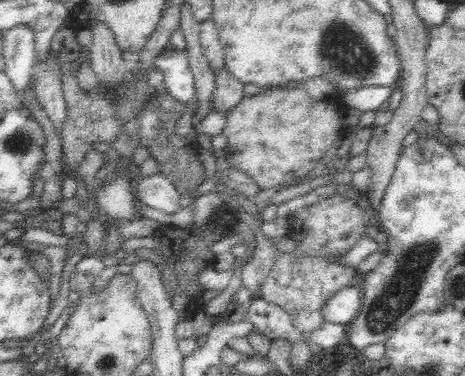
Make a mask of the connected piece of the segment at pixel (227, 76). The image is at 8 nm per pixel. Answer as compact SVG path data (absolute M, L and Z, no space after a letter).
M225 68L213 70L214 90L212 90L212 111L225 112L236 106L244 96L243 84L234 78Z

